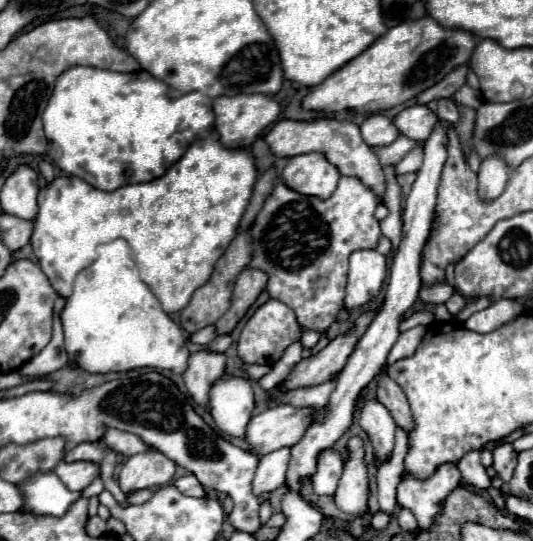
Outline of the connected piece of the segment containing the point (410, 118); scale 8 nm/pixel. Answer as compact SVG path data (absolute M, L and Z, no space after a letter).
M420 104L404 108L394 118L394 124L398 126L398 130L412 140L426 140L430 136L430 132L434 130L436 122L438 122L436 112L432 112L428 106L420 106Z

